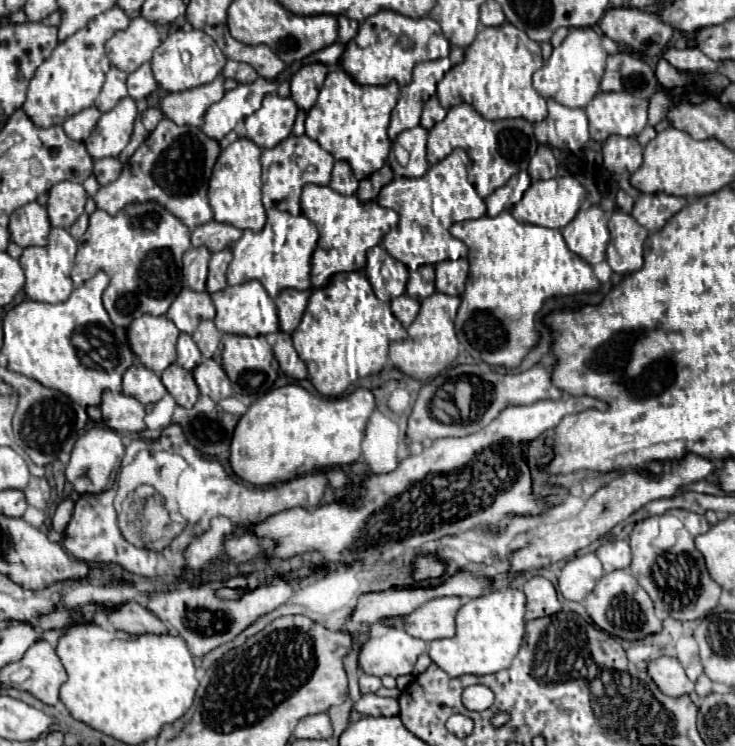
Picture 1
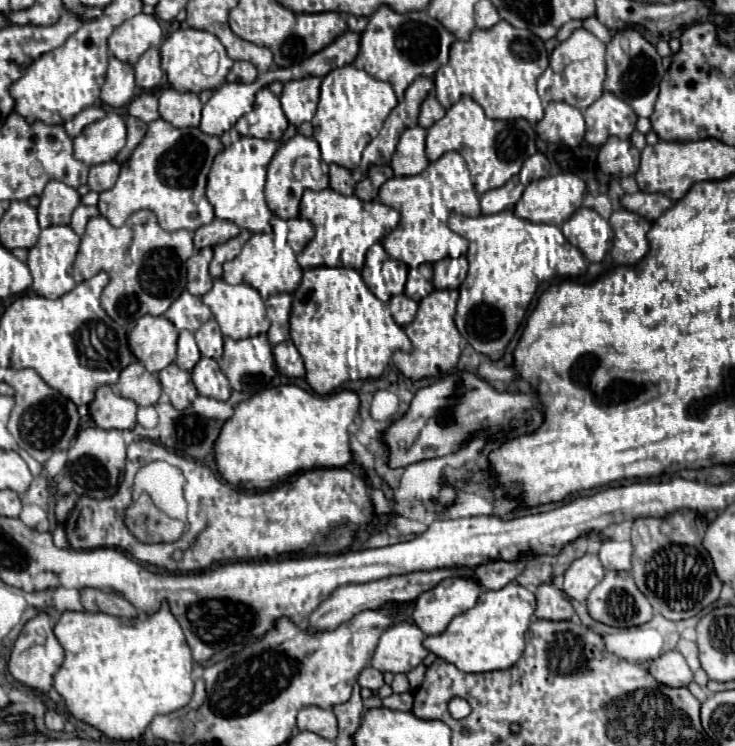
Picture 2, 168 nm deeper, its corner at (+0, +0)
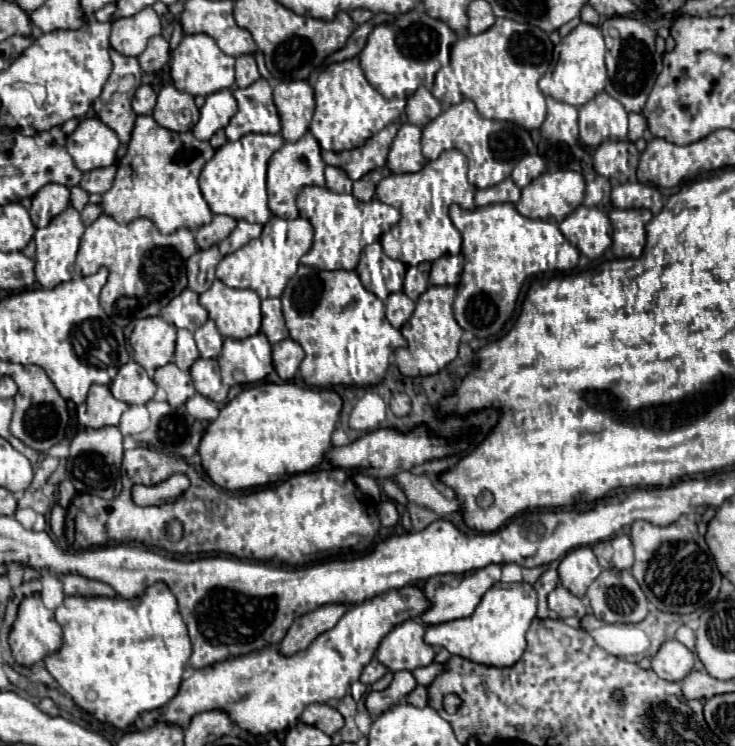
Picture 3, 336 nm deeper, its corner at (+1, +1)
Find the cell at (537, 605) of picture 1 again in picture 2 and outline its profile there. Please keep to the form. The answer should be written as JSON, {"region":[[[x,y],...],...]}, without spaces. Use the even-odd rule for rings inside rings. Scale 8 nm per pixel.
{"region":[[[543,583],[539,585],[539,591],[537,591],[535,615],[551,621],[569,621],[573,619],[575,609],[561,589],[557,589],[553,583]]]}

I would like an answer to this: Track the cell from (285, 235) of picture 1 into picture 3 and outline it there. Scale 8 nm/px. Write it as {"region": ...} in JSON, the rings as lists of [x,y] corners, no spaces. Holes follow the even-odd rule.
{"region":[[[274,216],[262,230],[260,238],[250,240],[244,248],[224,256],[216,268],[216,278],[230,288],[248,288],[260,292],[260,298],[280,298],[288,280],[296,274],[300,258],[312,246],[312,224],[306,218],[284,220]]]}

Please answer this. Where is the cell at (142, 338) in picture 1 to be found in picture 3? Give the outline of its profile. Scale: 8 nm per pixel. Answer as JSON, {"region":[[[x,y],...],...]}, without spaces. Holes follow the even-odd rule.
{"region":[[[148,316],[136,320],[128,340],[132,346],[132,360],[138,362],[148,374],[152,374],[156,368],[172,360],[176,328],[172,328],[172,324],[160,316]]]}

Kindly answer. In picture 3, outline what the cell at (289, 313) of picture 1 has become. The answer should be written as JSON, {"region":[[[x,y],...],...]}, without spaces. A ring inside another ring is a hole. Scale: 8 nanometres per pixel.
{"region":[[[280,298],[262,300],[262,332],[268,336],[272,344],[288,338],[288,330],[282,316]]]}

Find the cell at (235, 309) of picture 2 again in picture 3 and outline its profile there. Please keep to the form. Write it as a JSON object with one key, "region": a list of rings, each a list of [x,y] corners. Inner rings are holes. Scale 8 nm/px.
{"region":[[[214,280],[212,286],[200,294],[200,304],[208,310],[222,336],[248,338],[260,332],[260,298],[252,290],[228,288],[224,282]]]}

